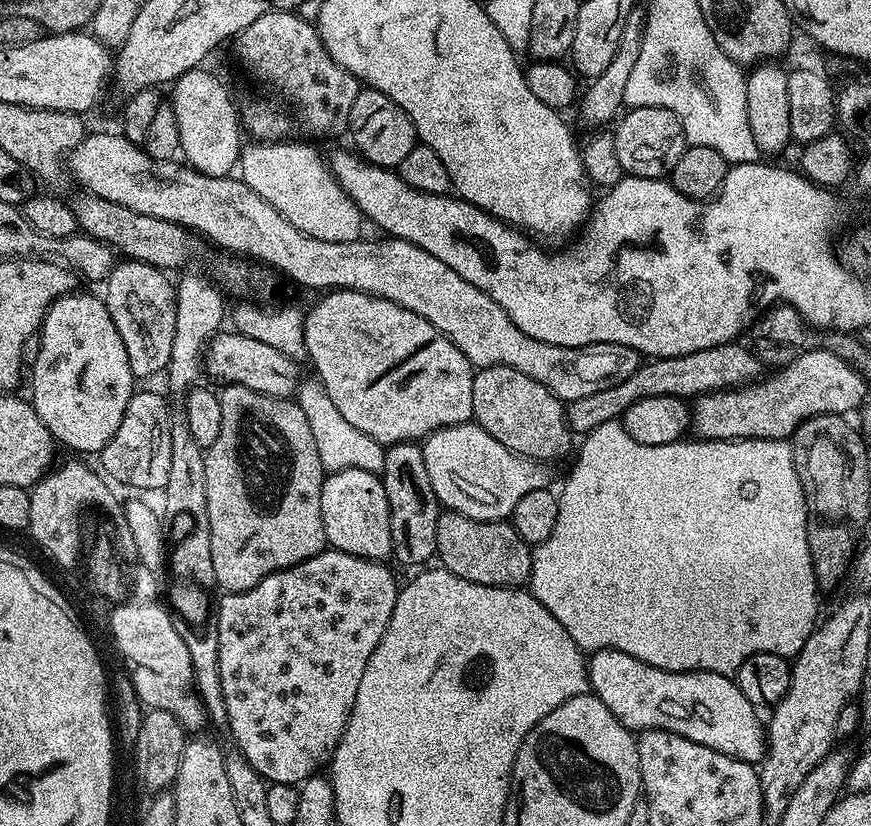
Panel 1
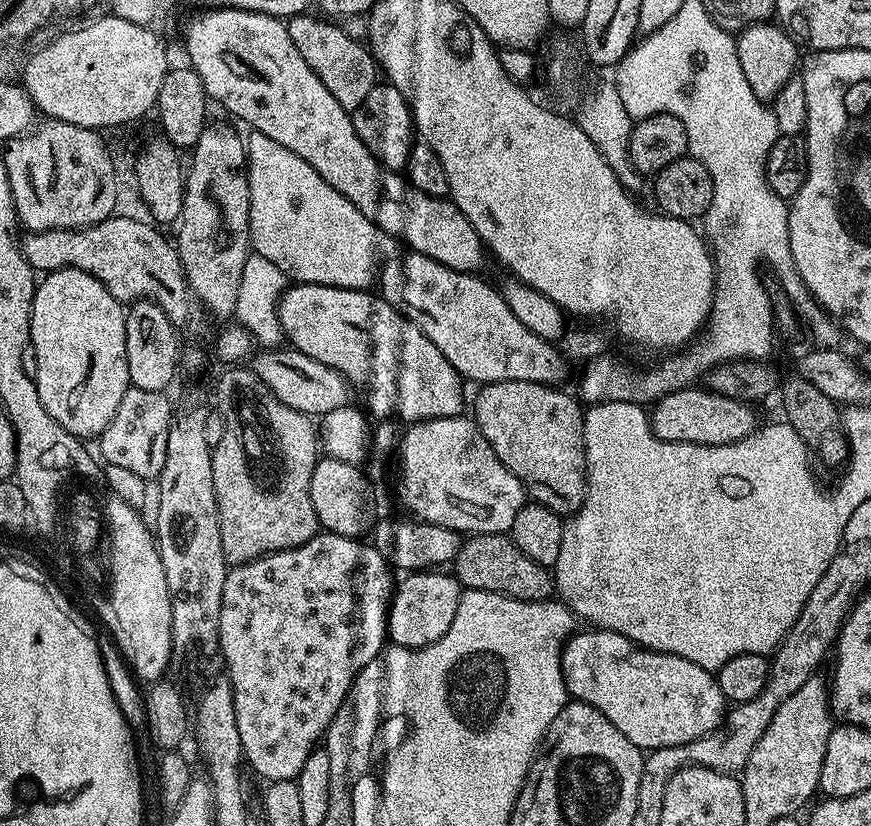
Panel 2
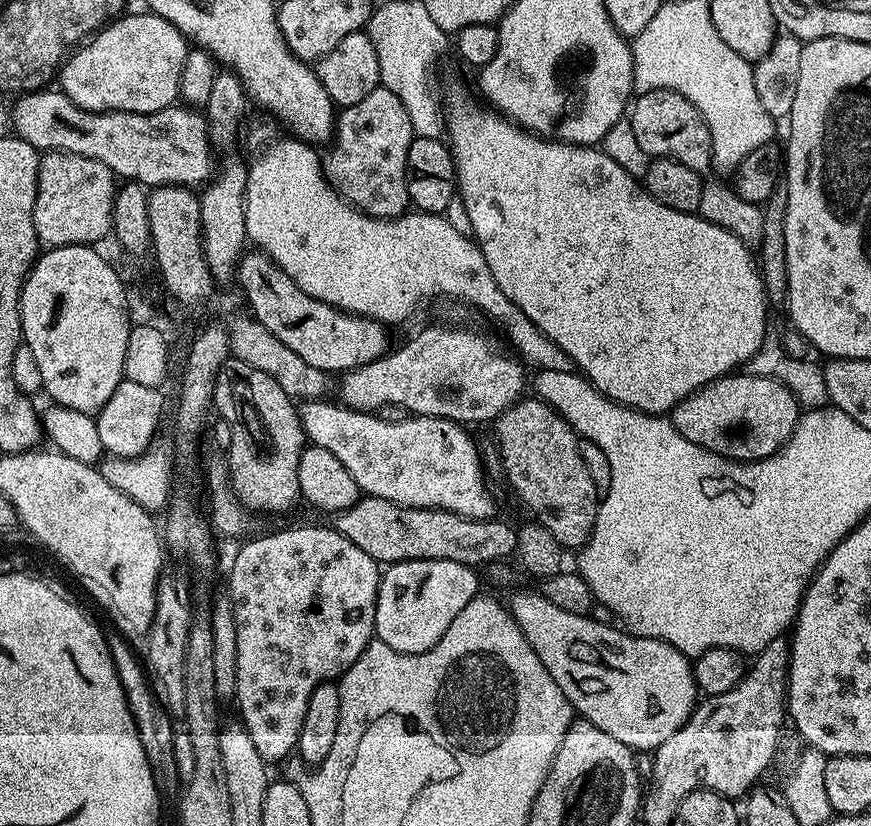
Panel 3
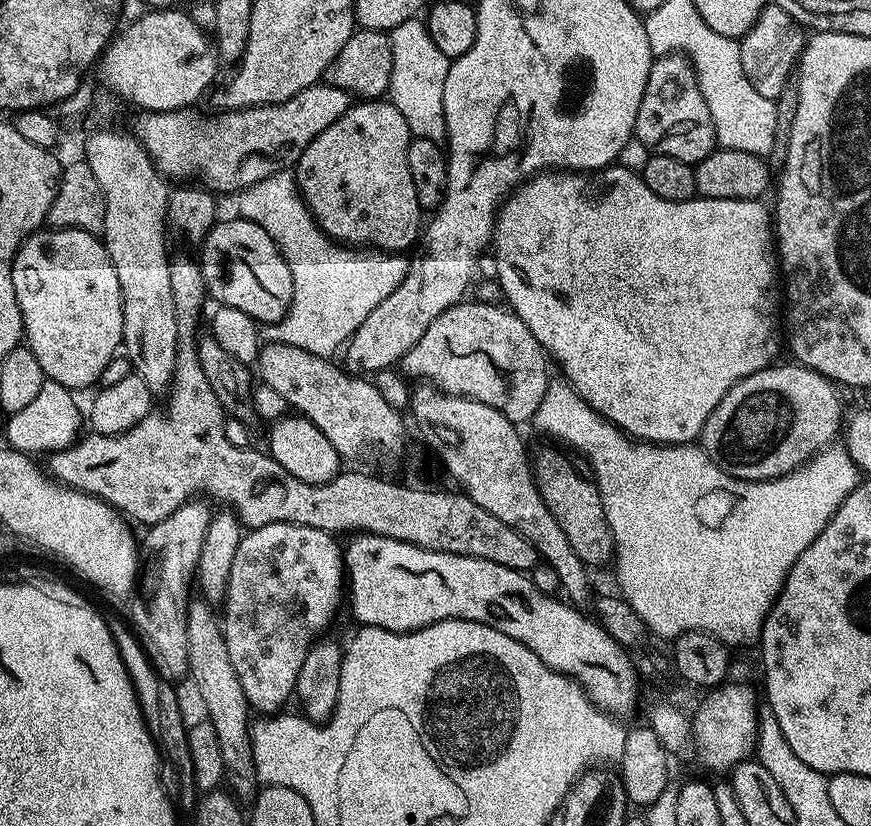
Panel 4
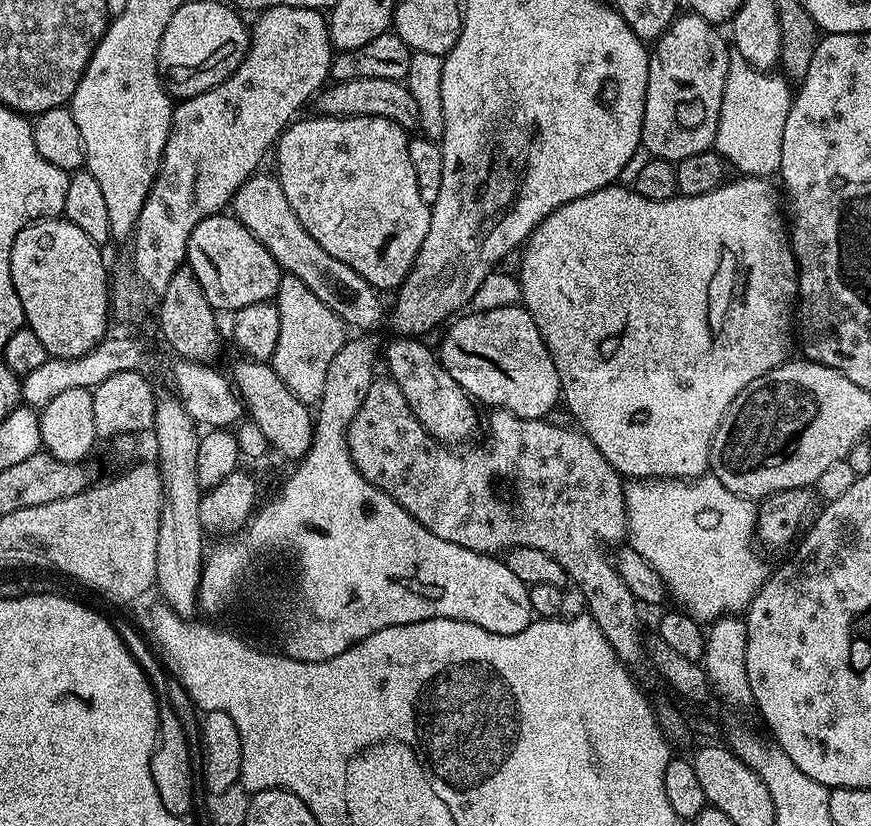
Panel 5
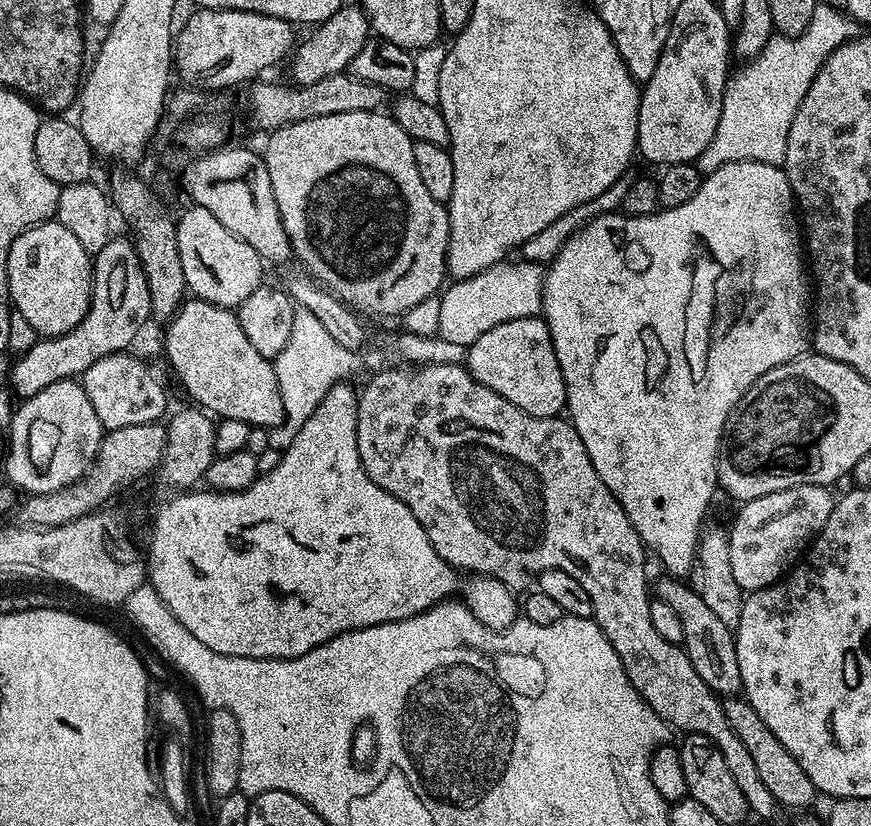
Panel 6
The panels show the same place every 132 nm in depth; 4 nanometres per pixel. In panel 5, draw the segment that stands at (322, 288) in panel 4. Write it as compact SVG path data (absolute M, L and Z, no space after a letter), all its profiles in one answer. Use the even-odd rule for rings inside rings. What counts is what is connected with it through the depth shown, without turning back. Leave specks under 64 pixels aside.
M287 274L280 277L274 303L278 310L278 346L274 346L270 361L272 369L303 404L315 405L326 382L326 370L330 370L334 354L346 342L346 325L330 306L322 306L298 278Z

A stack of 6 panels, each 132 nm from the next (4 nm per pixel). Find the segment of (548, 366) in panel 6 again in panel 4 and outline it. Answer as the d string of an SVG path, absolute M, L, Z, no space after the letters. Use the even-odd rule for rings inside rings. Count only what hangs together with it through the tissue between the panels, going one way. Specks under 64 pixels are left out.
M468 303L450 306L445 312L438 314L434 322L430 322L426 334L422 334L422 338L418 338L418 342L414 342L414 346L405 354L402 361L403 375L408 378L420 376L416 378L432 384L449 396L465 396L474 402L486 402L486 405L494 406L494 410L506 414L506 418L510 418L513 424L523 425L523 420L531 421L546 395L546 386L550 379L549 357L538 338L530 334L526 322L522 322L522 318L515 316L507 307L499 303Z

